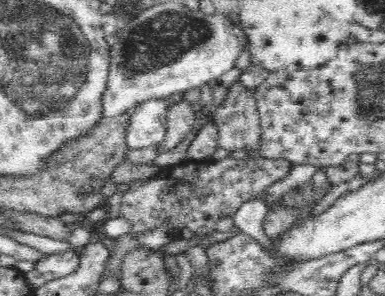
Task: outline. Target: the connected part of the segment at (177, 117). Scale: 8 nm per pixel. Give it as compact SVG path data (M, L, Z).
M182 100L171 104L167 111L167 132L162 141L163 149L168 151L180 143L192 129L193 122L194 111L190 103Z

